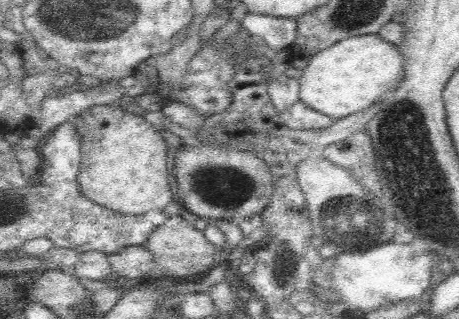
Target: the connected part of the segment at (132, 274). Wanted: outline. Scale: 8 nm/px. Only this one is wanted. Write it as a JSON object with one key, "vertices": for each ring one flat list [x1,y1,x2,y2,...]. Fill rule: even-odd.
{"vertices":[[128,246,123,252,108,255,114,278,141,278,153,270,154,258,145,246]]}

